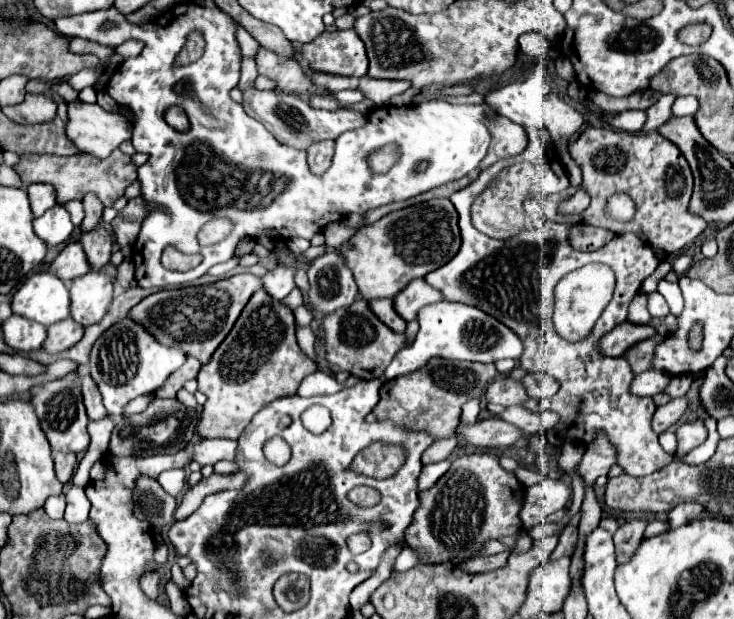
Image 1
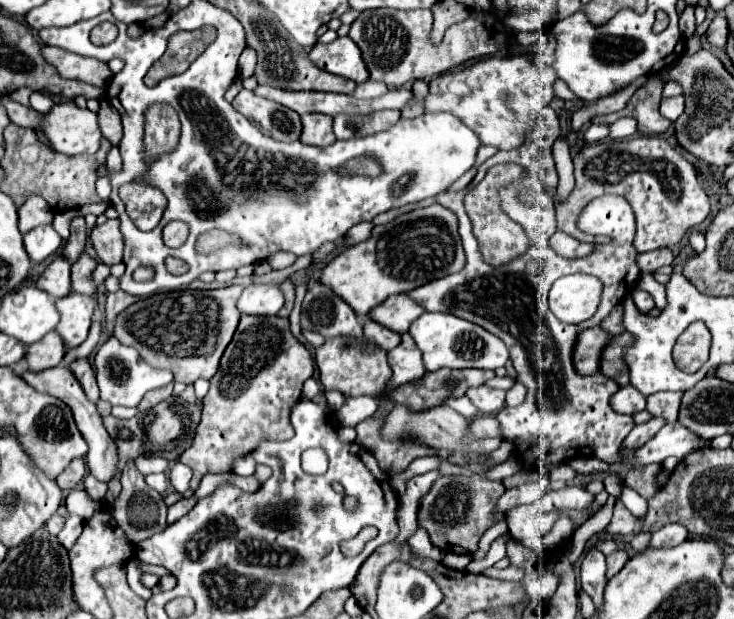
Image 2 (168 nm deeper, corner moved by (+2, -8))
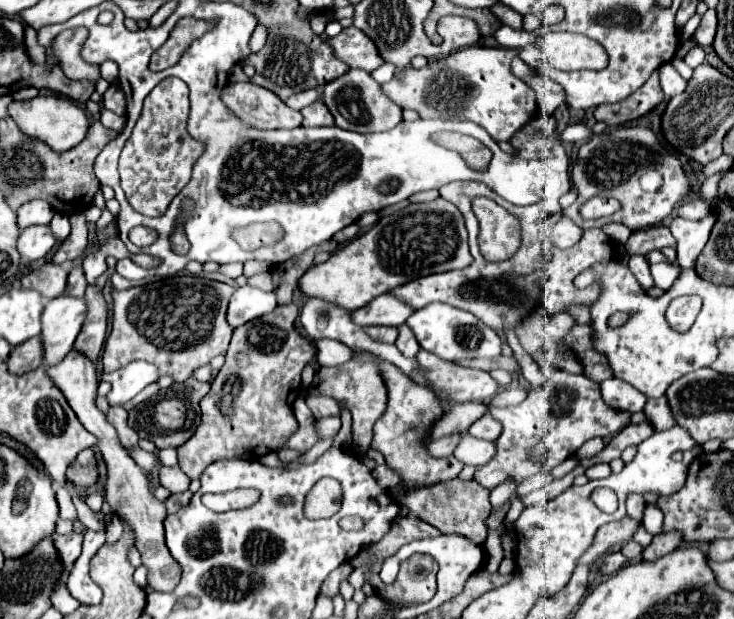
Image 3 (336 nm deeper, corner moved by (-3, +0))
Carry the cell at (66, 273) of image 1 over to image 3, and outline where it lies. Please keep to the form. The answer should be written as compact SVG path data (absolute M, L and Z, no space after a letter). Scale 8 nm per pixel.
M47 262L39 270L23 276L21 286L39 290L39 294L43 294L43 298L51 300L51 298L57 298L59 294L63 294L65 286L67 286L67 274L69 274L67 268Z

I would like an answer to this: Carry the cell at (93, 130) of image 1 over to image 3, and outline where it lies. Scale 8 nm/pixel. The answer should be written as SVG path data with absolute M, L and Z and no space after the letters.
M38 95L25 102L11 102L7 112L25 136L45 142L55 152L71 150L87 136L87 130L89 130L87 114L75 102L71 102L67 98L59 98L59 95Z

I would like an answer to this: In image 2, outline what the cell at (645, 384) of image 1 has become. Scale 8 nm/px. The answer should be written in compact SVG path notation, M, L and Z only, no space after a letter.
M624 386L612 396L612 408L620 414L636 414L646 408L646 396L634 386Z

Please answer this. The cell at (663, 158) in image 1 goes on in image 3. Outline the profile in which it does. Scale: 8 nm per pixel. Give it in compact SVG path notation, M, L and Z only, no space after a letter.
M615 126L601 134L593 134L589 142L579 148L577 162L571 170L571 180L577 190L577 200L573 206L563 210L563 214L581 228L603 224L583 222L583 218L579 218L579 206L595 196L615 198L621 204L621 208L605 220L621 222L631 230L643 230L661 224L689 194L689 180L679 158L669 148L661 146L657 136L643 126Z

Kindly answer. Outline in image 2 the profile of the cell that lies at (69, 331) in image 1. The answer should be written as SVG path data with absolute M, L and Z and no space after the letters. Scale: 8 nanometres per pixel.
M50 332L42 340L28 346L26 360L28 360L28 366L32 372L40 372L40 370L58 366L64 358L66 350L68 350L68 346L62 342L62 338L58 338L58 332Z

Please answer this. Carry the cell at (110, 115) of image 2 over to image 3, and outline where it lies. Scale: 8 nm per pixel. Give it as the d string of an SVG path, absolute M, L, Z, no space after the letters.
M113 82L113 84L107 88L107 92L103 94L103 106L105 106L107 110L113 110L115 114L125 116L125 94L123 94L123 90L119 88L117 82Z

